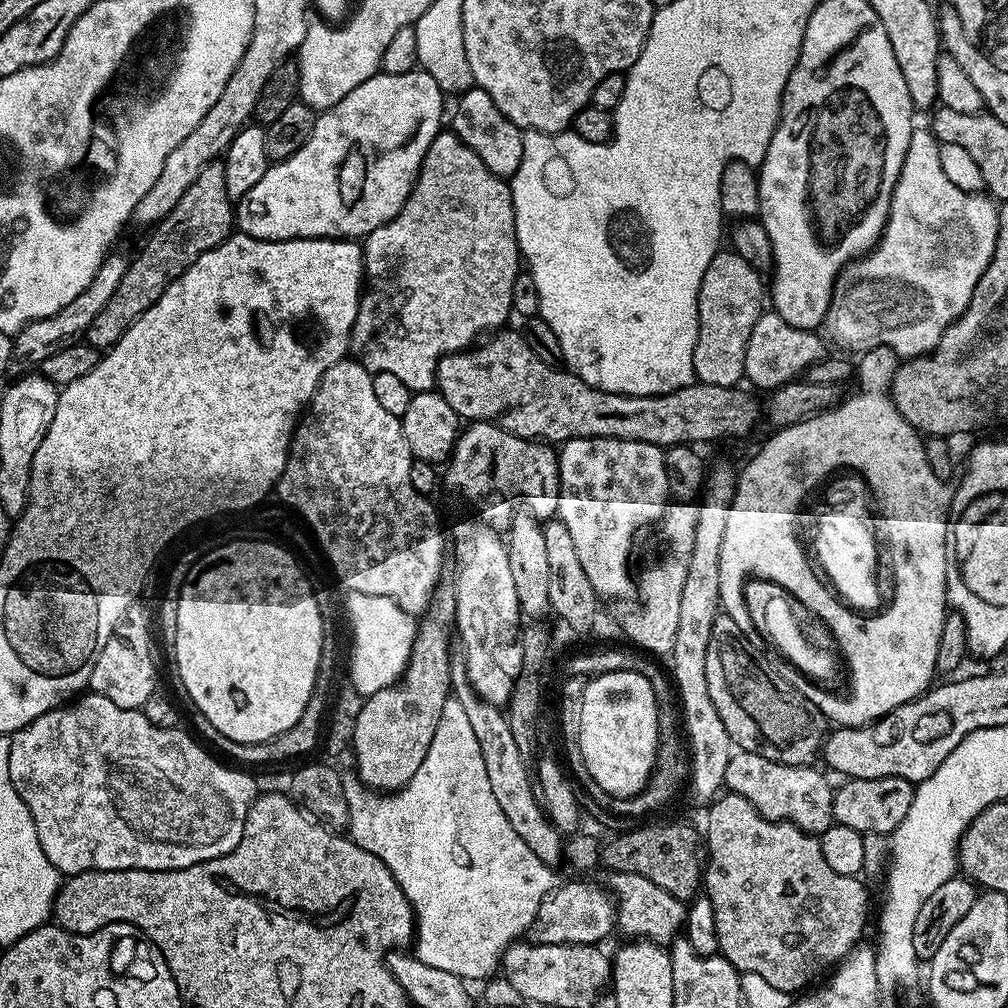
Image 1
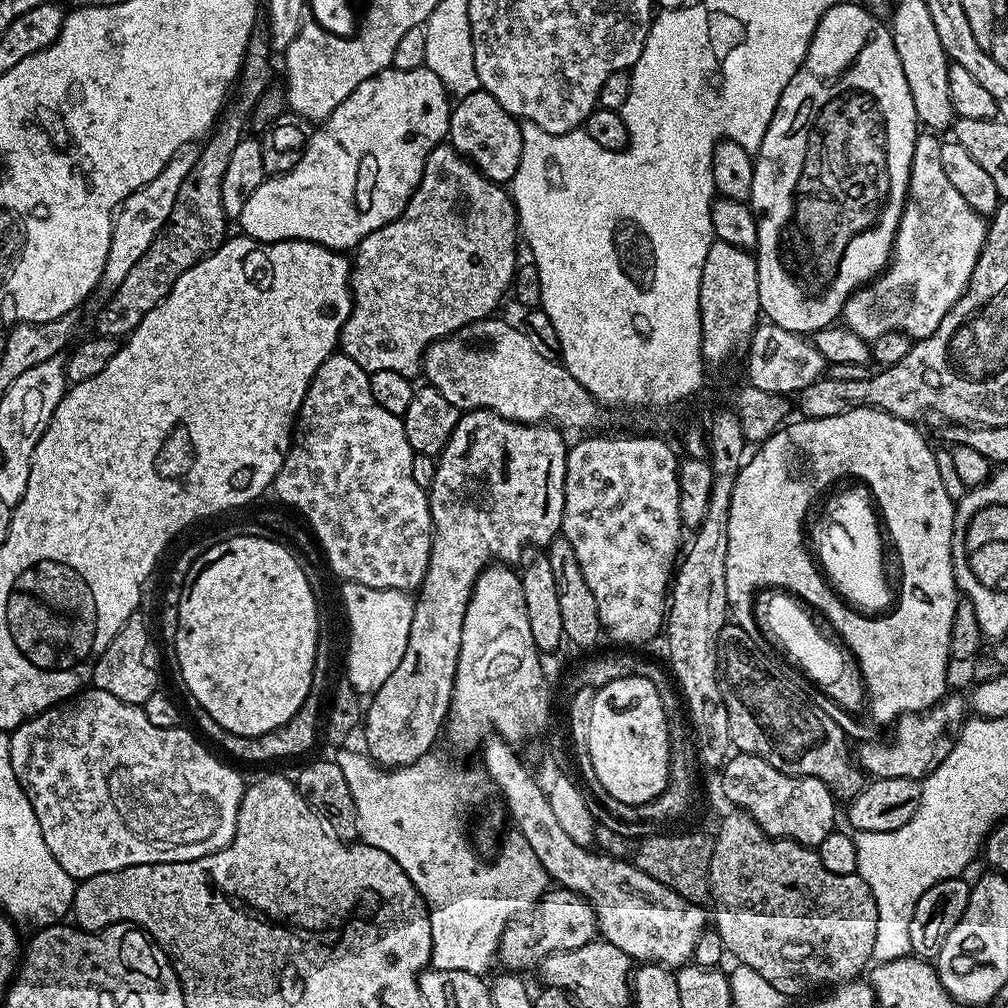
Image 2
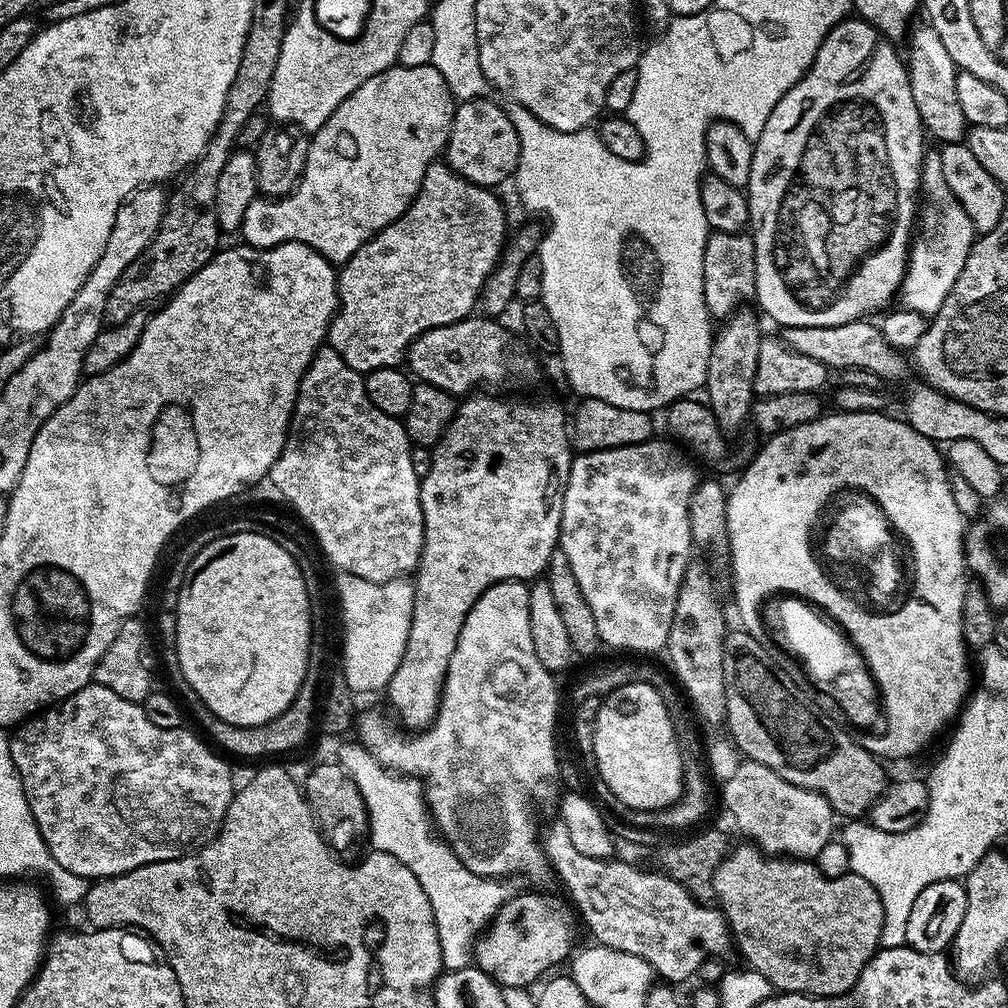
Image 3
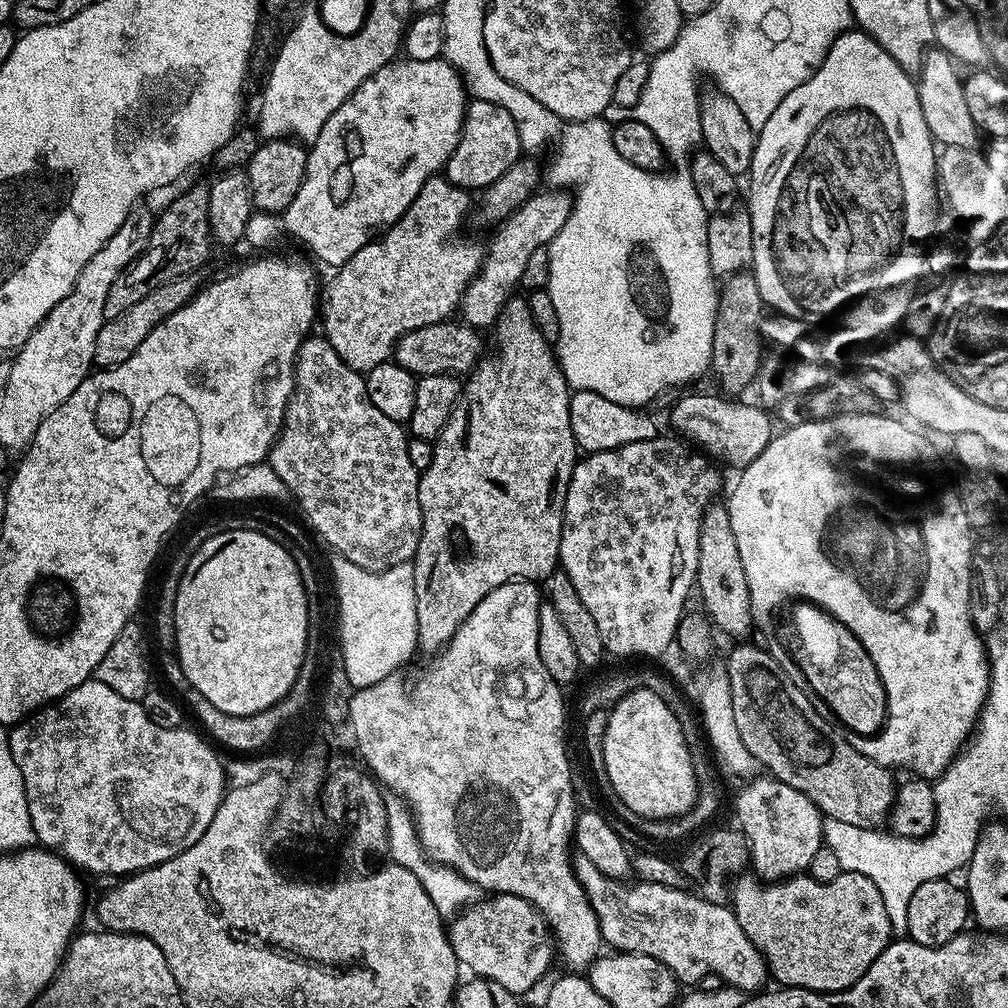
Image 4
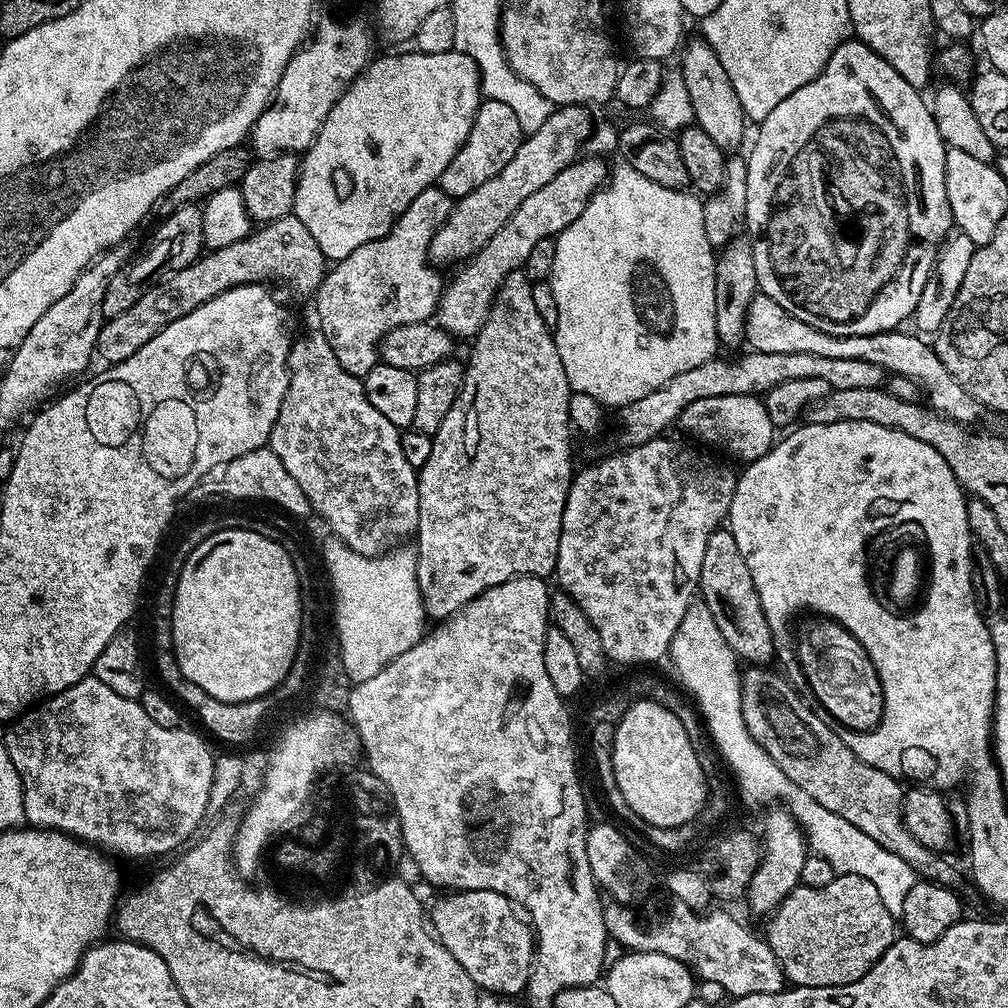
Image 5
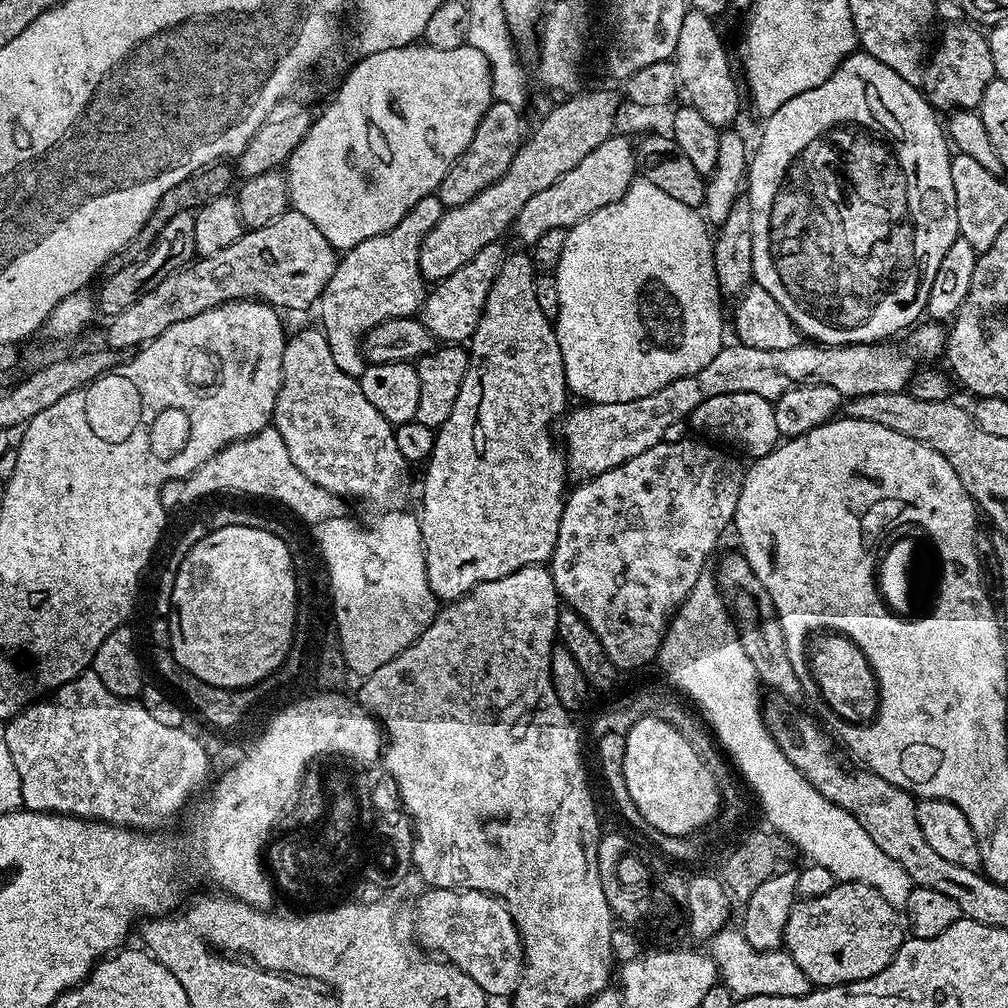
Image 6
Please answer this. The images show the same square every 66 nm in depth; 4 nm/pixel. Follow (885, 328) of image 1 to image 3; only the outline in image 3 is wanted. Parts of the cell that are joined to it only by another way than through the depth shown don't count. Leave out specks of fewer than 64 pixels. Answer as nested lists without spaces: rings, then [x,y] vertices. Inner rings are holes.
[[[925,151],[920,163],[918,219],[908,250],[908,267],[904,269],[904,281],[900,283],[899,307],[925,318],[935,316],[942,302],[946,302],[954,282],[958,282],[958,274],[962,274],[962,266],[966,266],[966,258],[977,236],[966,210],[962,210],[962,204],[954,198],[950,186],[946,186],[939,151]]]

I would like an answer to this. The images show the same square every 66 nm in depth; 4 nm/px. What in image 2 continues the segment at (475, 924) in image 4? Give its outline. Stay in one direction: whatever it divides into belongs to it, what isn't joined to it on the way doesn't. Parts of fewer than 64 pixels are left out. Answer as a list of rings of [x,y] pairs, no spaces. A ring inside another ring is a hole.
[[[557,887],[549,891],[523,918],[510,921],[500,939],[498,960],[505,964],[503,967],[509,973],[524,974],[527,968],[535,969],[547,956],[586,946],[597,936],[596,915],[592,907],[576,892]]]

